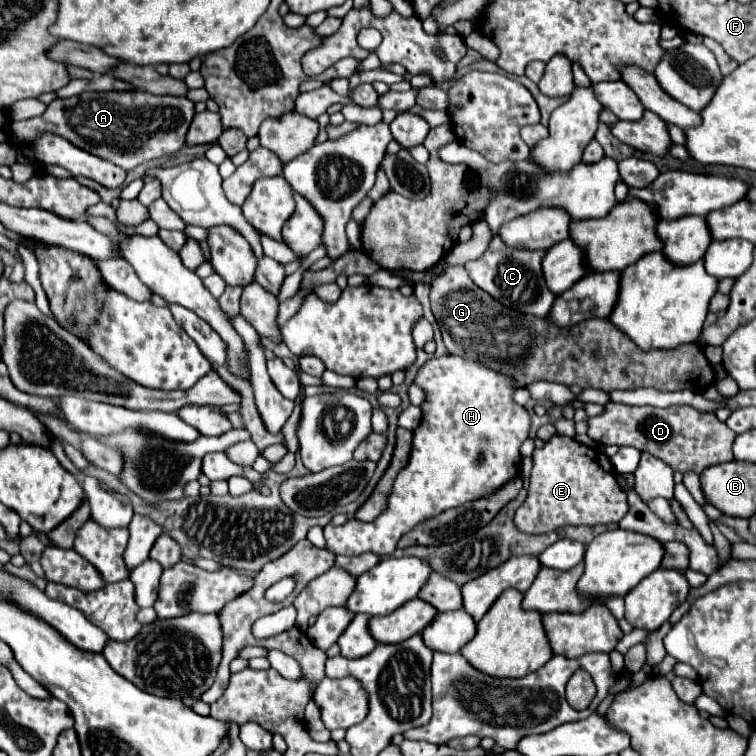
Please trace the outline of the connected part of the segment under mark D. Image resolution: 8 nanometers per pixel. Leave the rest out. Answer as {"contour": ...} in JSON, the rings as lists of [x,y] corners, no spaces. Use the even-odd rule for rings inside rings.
{"contour":[[[607,402],[605,412],[595,418],[589,418],[587,422],[589,422],[589,436],[595,442],[633,446],[641,452],[653,454],[655,458],[663,460],[677,472],[693,470],[701,474],[709,466],[733,460],[731,444],[737,434],[713,412],[699,412],[691,406],[653,408],[653,406],[627,406]]]}

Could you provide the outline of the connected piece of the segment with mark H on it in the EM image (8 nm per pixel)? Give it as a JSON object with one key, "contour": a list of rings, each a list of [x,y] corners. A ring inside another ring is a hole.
{"contour":[[[447,354],[427,360],[419,368],[415,384],[423,388],[425,400],[421,404],[421,422],[413,430],[409,462],[399,470],[393,482],[387,508],[373,522],[347,520],[343,526],[325,526],[327,550],[335,556],[373,552],[379,558],[387,558],[395,552],[399,538],[417,524],[449,508],[491,496],[519,474],[519,450],[529,438],[531,414],[513,400],[517,388],[513,376]],[[479,456],[483,456],[485,462],[477,464]]]}

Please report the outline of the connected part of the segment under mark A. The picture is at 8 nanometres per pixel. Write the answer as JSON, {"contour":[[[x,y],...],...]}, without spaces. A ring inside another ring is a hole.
{"contour":[[[125,90],[125,92],[83,92],[73,98],[55,98],[41,116],[13,122],[13,138],[23,144],[35,142],[41,134],[57,134],[81,150],[95,152],[105,160],[121,166],[123,170],[133,170],[137,164],[173,154],[185,146],[185,136],[189,124],[195,116],[195,104],[189,98],[179,96],[155,96],[145,90]],[[149,126],[175,126],[169,130],[159,130],[149,136]]]}

